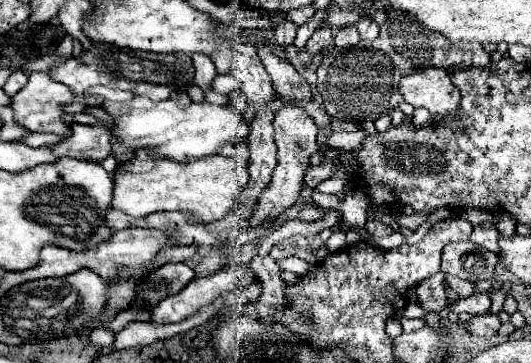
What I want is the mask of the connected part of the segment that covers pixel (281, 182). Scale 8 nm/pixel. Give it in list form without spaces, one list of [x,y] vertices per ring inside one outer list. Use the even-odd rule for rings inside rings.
[[[285,101],[285,105],[275,113],[273,127],[275,127],[275,145],[277,145],[277,167],[271,175],[269,185],[263,189],[255,205],[255,211],[249,219],[251,225],[259,225],[265,219],[279,219],[285,213],[285,209],[299,199],[303,189],[303,177],[305,177],[305,171],[309,169],[309,157],[315,151],[319,151],[319,145],[315,141],[319,129],[315,121],[307,115],[307,111],[297,107],[295,101]]]

